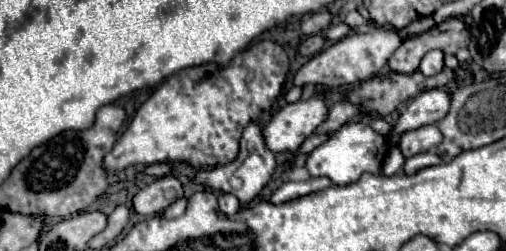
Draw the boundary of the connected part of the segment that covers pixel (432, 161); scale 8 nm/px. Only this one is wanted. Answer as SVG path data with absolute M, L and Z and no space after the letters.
M418 153L418 155L406 159L404 173L414 175L416 171L420 171L424 167L430 167L430 165L438 165L438 163L440 163L440 157L436 153Z

